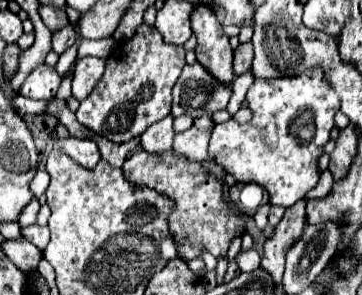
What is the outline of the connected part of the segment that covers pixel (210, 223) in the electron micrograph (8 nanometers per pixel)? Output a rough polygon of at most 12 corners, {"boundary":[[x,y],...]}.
{"boundary":[[169,151],[125,161],[131,183],[175,201],[179,257],[225,255],[245,233],[219,179]]}

